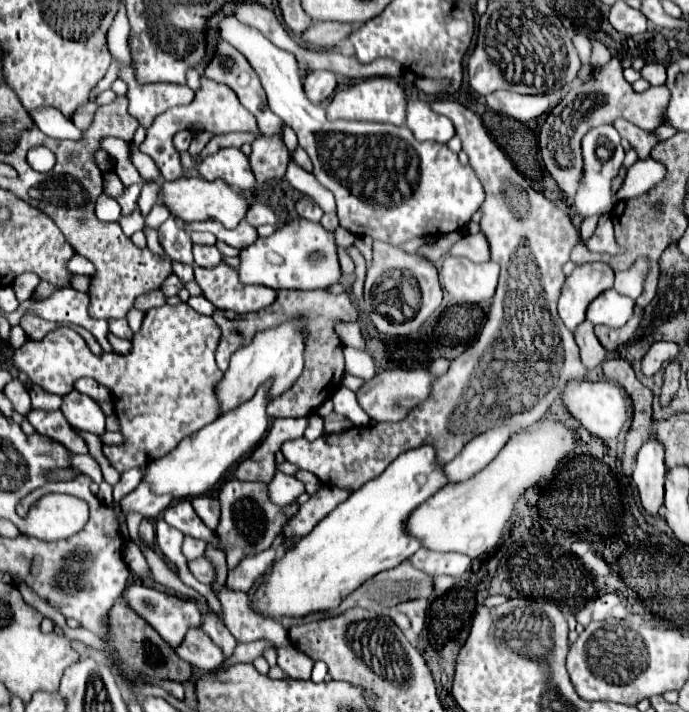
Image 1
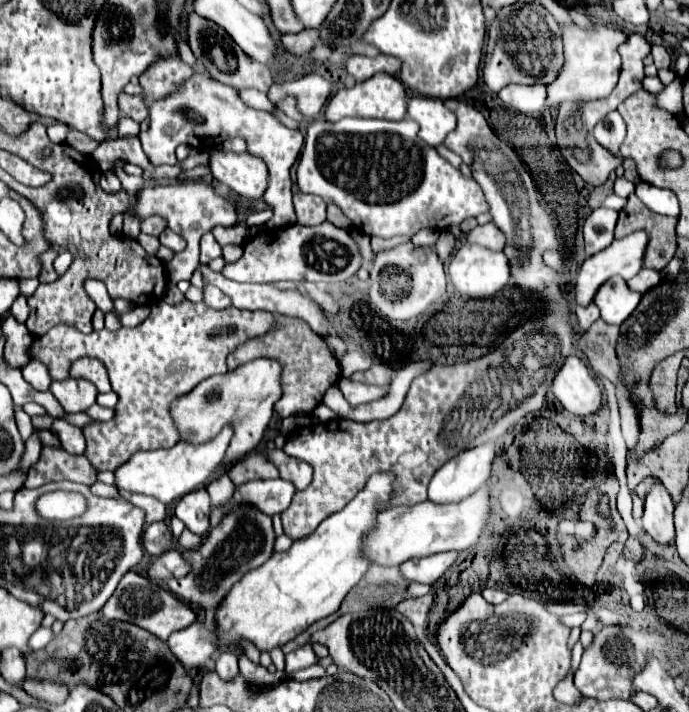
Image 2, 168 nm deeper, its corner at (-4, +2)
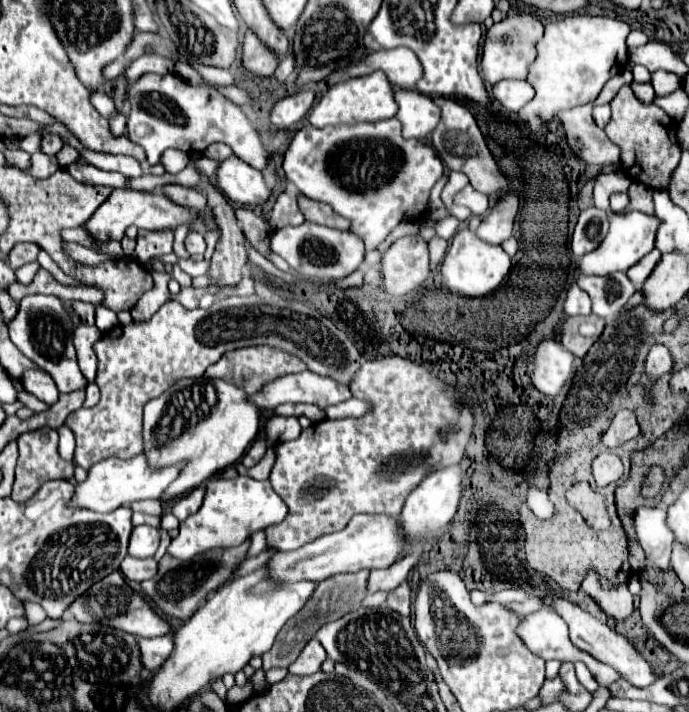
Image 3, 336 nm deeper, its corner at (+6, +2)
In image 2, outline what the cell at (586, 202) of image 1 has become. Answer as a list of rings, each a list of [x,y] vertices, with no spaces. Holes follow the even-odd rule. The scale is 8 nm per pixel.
[[[618,111],[608,113],[594,129],[594,137],[600,145],[604,145],[608,151],[618,153],[620,143],[626,137],[626,123]]]

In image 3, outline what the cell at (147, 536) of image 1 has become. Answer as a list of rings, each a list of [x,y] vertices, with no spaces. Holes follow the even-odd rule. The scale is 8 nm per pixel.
[[[140,525],[140,527],[132,529],[128,553],[132,557],[146,559],[146,557],[152,557],[156,553],[158,543],[160,543],[160,529],[152,527],[152,525]]]

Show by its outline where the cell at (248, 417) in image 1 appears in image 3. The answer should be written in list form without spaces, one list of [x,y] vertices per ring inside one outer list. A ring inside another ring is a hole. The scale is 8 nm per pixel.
[[[136,455],[132,459],[118,459],[118,457],[108,457],[100,463],[96,463],[90,471],[88,471],[88,479],[84,483],[76,485],[76,493],[74,493],[74,507],[86,507],[92,511],[100,511],[100,513],[108,513],[116,507],[134,503],[134,501],[144,501],[144,499],[162,499],[162,493],[168,489],[168,485],[180,475],[184,463],[178,465],[170,465],[170,467],[150,467],[146,455]]]

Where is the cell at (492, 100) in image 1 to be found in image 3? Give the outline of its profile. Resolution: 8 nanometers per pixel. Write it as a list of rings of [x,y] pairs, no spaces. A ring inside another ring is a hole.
[[[508,79],[508,81],[502,81],[502,83],[496,83],[494,89],[492,89],[492,95],[496,101],[500,101],[508,111],[516,113],[520,111],[532,97],[534,97],[534,89],[528,81],[514,81],[514,79]]]

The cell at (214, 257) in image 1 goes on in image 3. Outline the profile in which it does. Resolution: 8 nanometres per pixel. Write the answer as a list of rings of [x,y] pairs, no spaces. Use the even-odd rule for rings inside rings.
[[[190,231],[188,237],[186,237],[186,251],[190,255],[204,255],[204,251],[206,251],[204,237],[200,233],[196,233],[196,231]]]

